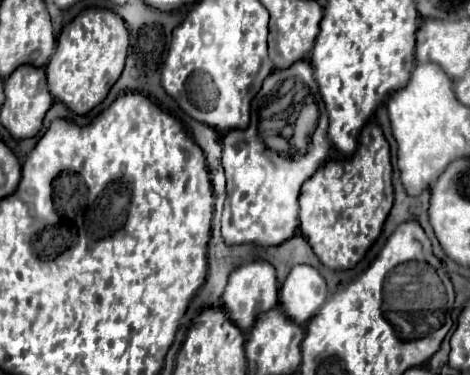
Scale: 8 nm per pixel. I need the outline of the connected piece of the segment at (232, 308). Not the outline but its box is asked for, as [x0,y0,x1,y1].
[221,261,279,331]

